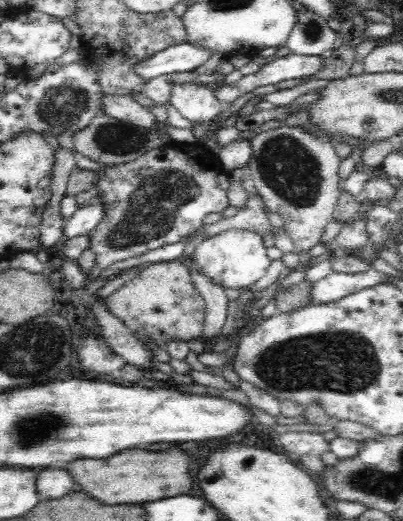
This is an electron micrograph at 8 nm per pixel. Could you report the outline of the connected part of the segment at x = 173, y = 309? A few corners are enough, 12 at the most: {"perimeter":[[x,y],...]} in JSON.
{"perimeter":[[187,262],[145,265],[102,302],[140,342],[203,335]]}

